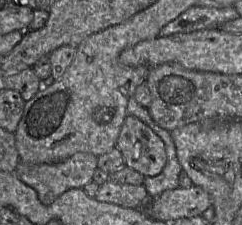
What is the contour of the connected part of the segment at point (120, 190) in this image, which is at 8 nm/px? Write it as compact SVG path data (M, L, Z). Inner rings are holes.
M111 181L101 184L94 198L129 209L140 209L152 199L144 185L134 186Z

